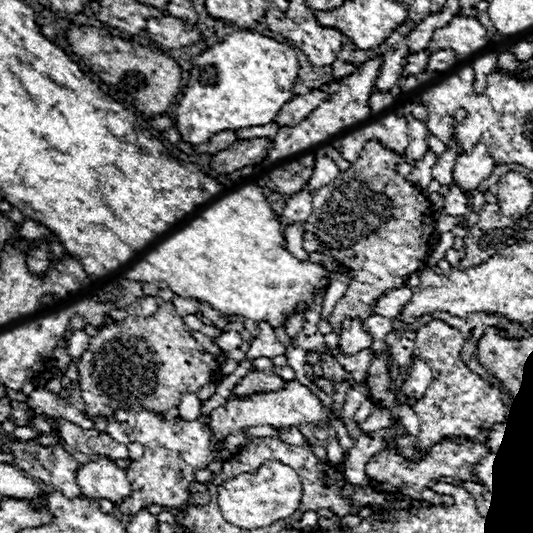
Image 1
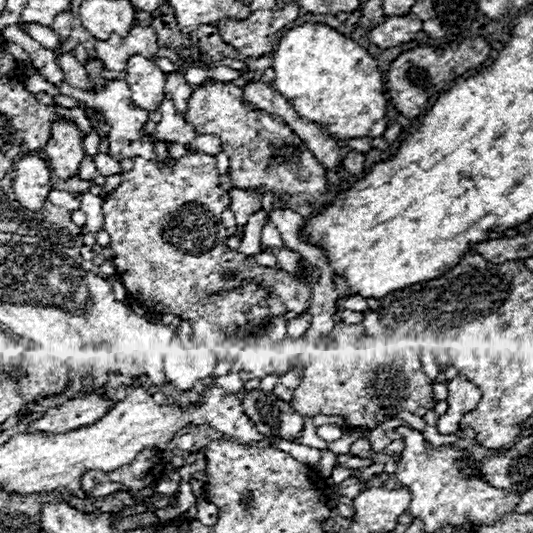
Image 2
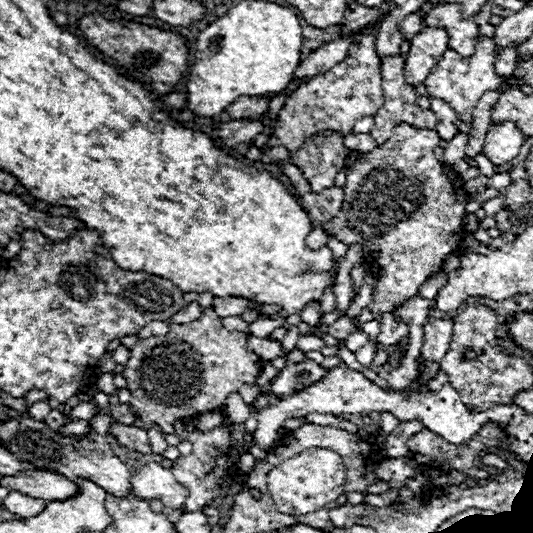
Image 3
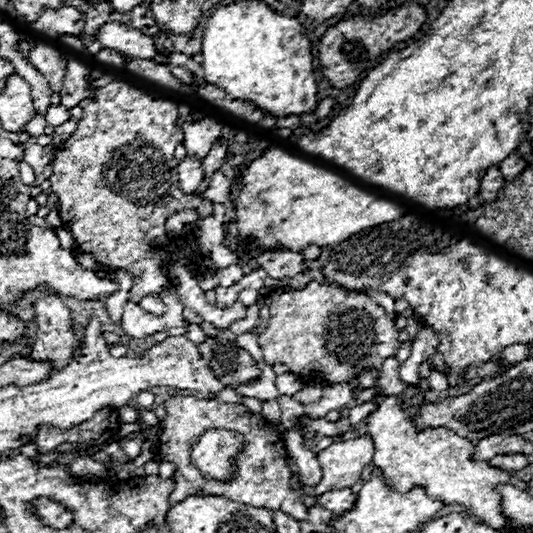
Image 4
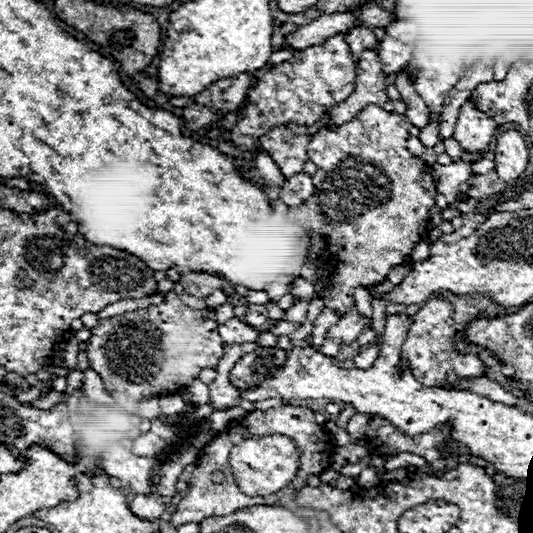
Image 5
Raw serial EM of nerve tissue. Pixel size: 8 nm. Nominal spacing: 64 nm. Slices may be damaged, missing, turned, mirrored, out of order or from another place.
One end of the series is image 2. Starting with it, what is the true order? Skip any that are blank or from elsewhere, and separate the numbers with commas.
2, 4, 5, 3, 1

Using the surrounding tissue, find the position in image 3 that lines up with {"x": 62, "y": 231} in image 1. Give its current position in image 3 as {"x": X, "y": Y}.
{"x": 81, "y": 209}

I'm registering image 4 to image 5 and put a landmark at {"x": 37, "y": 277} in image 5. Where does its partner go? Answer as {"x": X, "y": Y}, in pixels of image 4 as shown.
{"x": 453, "y": 255}

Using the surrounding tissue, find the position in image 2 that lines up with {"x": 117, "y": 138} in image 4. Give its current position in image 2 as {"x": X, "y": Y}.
{"x": 166, "y": 190}

